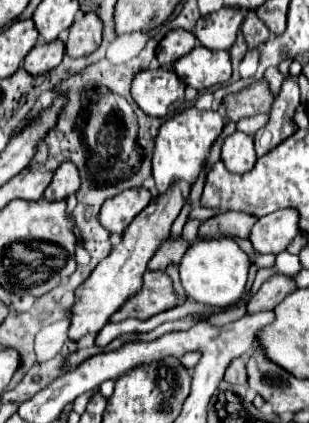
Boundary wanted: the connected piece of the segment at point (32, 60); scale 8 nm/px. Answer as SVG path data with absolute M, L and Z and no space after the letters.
M61 40L49 42L49 44L37 44L23 60L23 68L33 74L45 74L49 70L53 70L55 66L59 66L61 58L65 54L65 44Z

